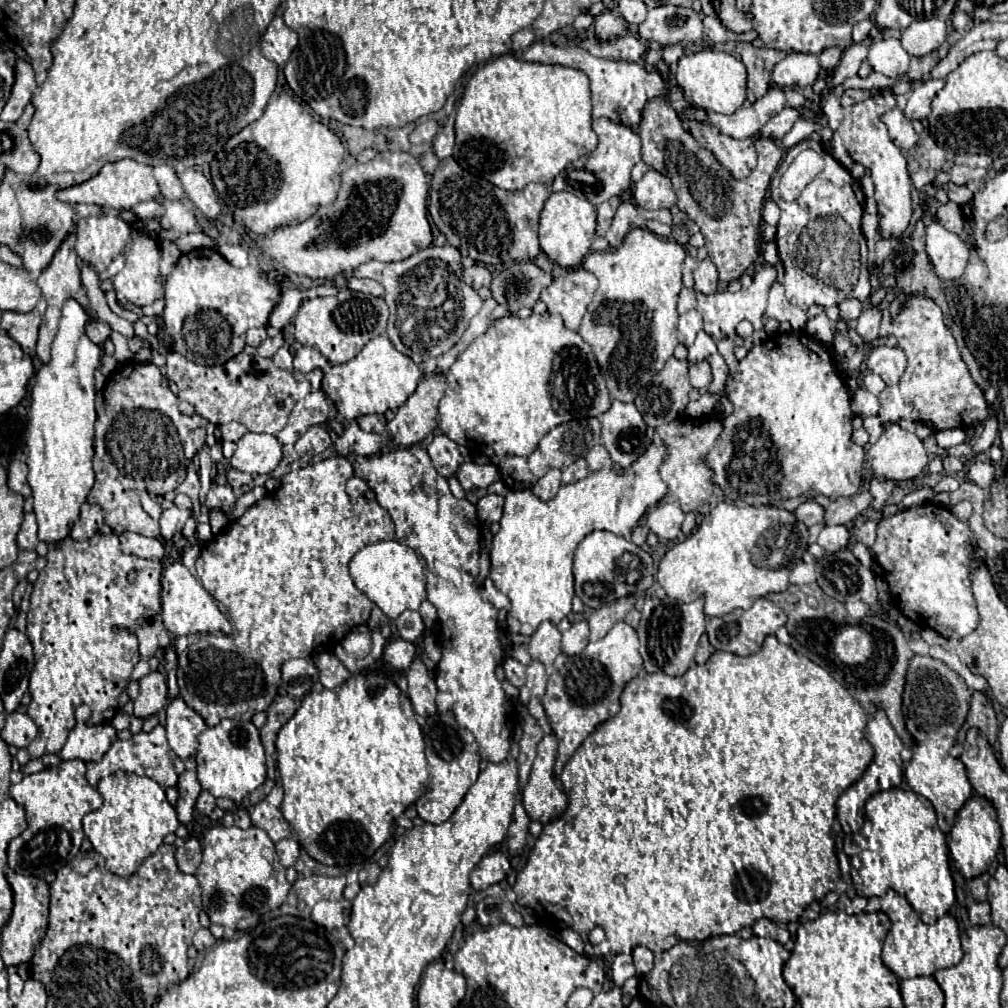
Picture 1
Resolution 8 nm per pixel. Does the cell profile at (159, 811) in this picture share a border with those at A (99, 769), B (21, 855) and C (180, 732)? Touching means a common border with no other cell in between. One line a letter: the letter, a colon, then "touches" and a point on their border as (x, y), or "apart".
A: touches (133, 773)
B: touches (91, 811)
C: apart

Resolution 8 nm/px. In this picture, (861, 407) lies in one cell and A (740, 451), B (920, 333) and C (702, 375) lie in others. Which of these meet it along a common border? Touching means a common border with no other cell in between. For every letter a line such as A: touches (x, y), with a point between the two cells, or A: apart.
A: touches (850, 406)
B: touches (877, 410)
C: apart

